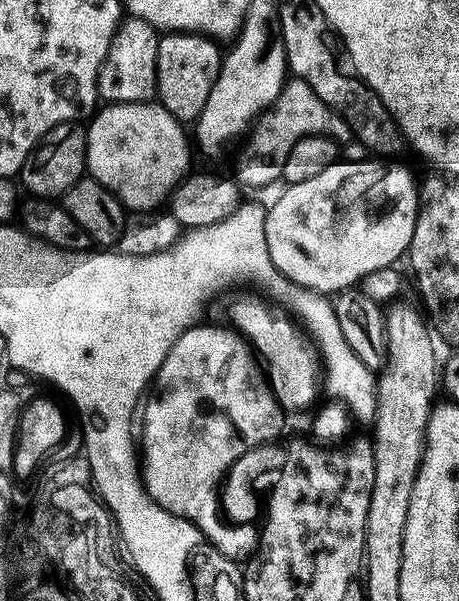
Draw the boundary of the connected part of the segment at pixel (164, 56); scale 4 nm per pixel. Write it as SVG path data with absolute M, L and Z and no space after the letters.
M169 32L157 39L157 92L156 97L161 105L167 108L182 124L192 123L203 112L207 104L207 96L211 96L211 88L221 71L222 51L217 51L218 43L210 38L197 34Z

